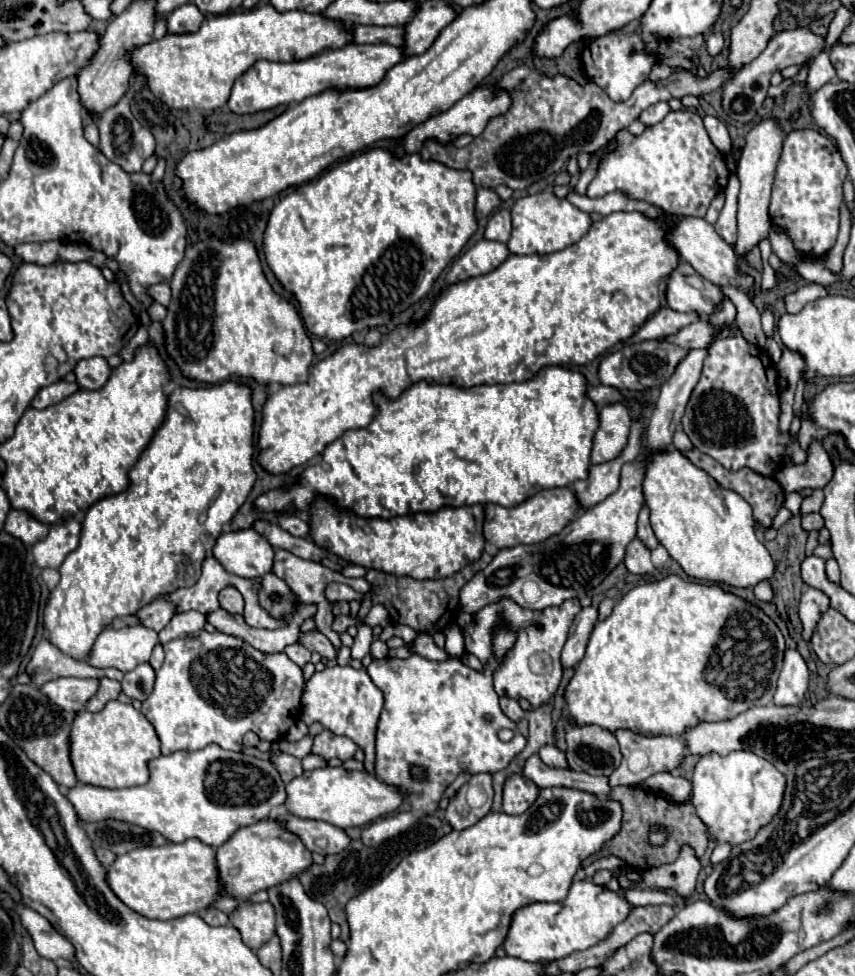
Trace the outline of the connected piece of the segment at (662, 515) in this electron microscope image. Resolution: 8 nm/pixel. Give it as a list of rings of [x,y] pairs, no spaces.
[[[680,451],[656,453],[650,457],[650,465],[644,481],[644,497],[650,507],[650,523],[660,541],[666,547],[670,557],[684,569],[684,573],[696,581],[722,583],[730,587],[754,587],[762,581],[770,581],[774,573],[774,561],[766,551],[764,543],[756,537],[752,507],[730,489],[720,489],[708,473],[692,465]]]

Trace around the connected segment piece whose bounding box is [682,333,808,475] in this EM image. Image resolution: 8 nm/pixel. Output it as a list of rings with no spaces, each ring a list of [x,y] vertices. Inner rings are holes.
[[[740,333],[714,341],[704,359],[702,377],[682,417],[684,433],[692,445],[728,471],[748,467],[760,475],[772,475],[778,469],[784,449],[794,463],[806,463],[806,451],[802,451],[798,443],[788,445],[790,435],[780,435],[778,415],[778,373],[770,357],[760,347],[748,343]]]

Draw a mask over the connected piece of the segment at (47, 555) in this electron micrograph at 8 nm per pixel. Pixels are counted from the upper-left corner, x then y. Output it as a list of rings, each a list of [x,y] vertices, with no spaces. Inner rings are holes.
[[[66,521],[64,525],[52,525],[48,535],[34,545],[34,557],[38,567],[54,567],[58,569],[64,557],[76,549],[80,535],[78,521]]]

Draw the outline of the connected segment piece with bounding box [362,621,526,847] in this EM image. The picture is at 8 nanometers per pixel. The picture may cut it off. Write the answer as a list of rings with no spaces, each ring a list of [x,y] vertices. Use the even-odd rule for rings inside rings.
[[[500,621],[494,629],[492,657],[484,663],[482,671],[470,669],[456,659],[438,663],[420,655],[412,655],[404,661],[396,657],[384,657],[374,659],[368,665],[366,671],[370,679],[382,689],[386,699],[376,731],[374,775],[390,785],[398,785],[404,793],[408,793],[412,811],[382,817],[366,825],[362,831],[362,841],[366,845],[376,847],[386,839],[404,833],[422,815],[434,813],[444,789],[450,785],[450,781],[456,779],[460,771],[466,769],[470,773],[496,773],[524,749],[526,739],[520,735],[508,743],[498,739],[500,729],[508,727],[514,731],[516,723],[502,713],[492,681],[494,671],[500,669],[508,651],[516,645],[516,639],[516,629]],[[486,713],[494,717],[492,723],[484,721]],[[412,767],[422,767],[424,773],[414,777]]]

